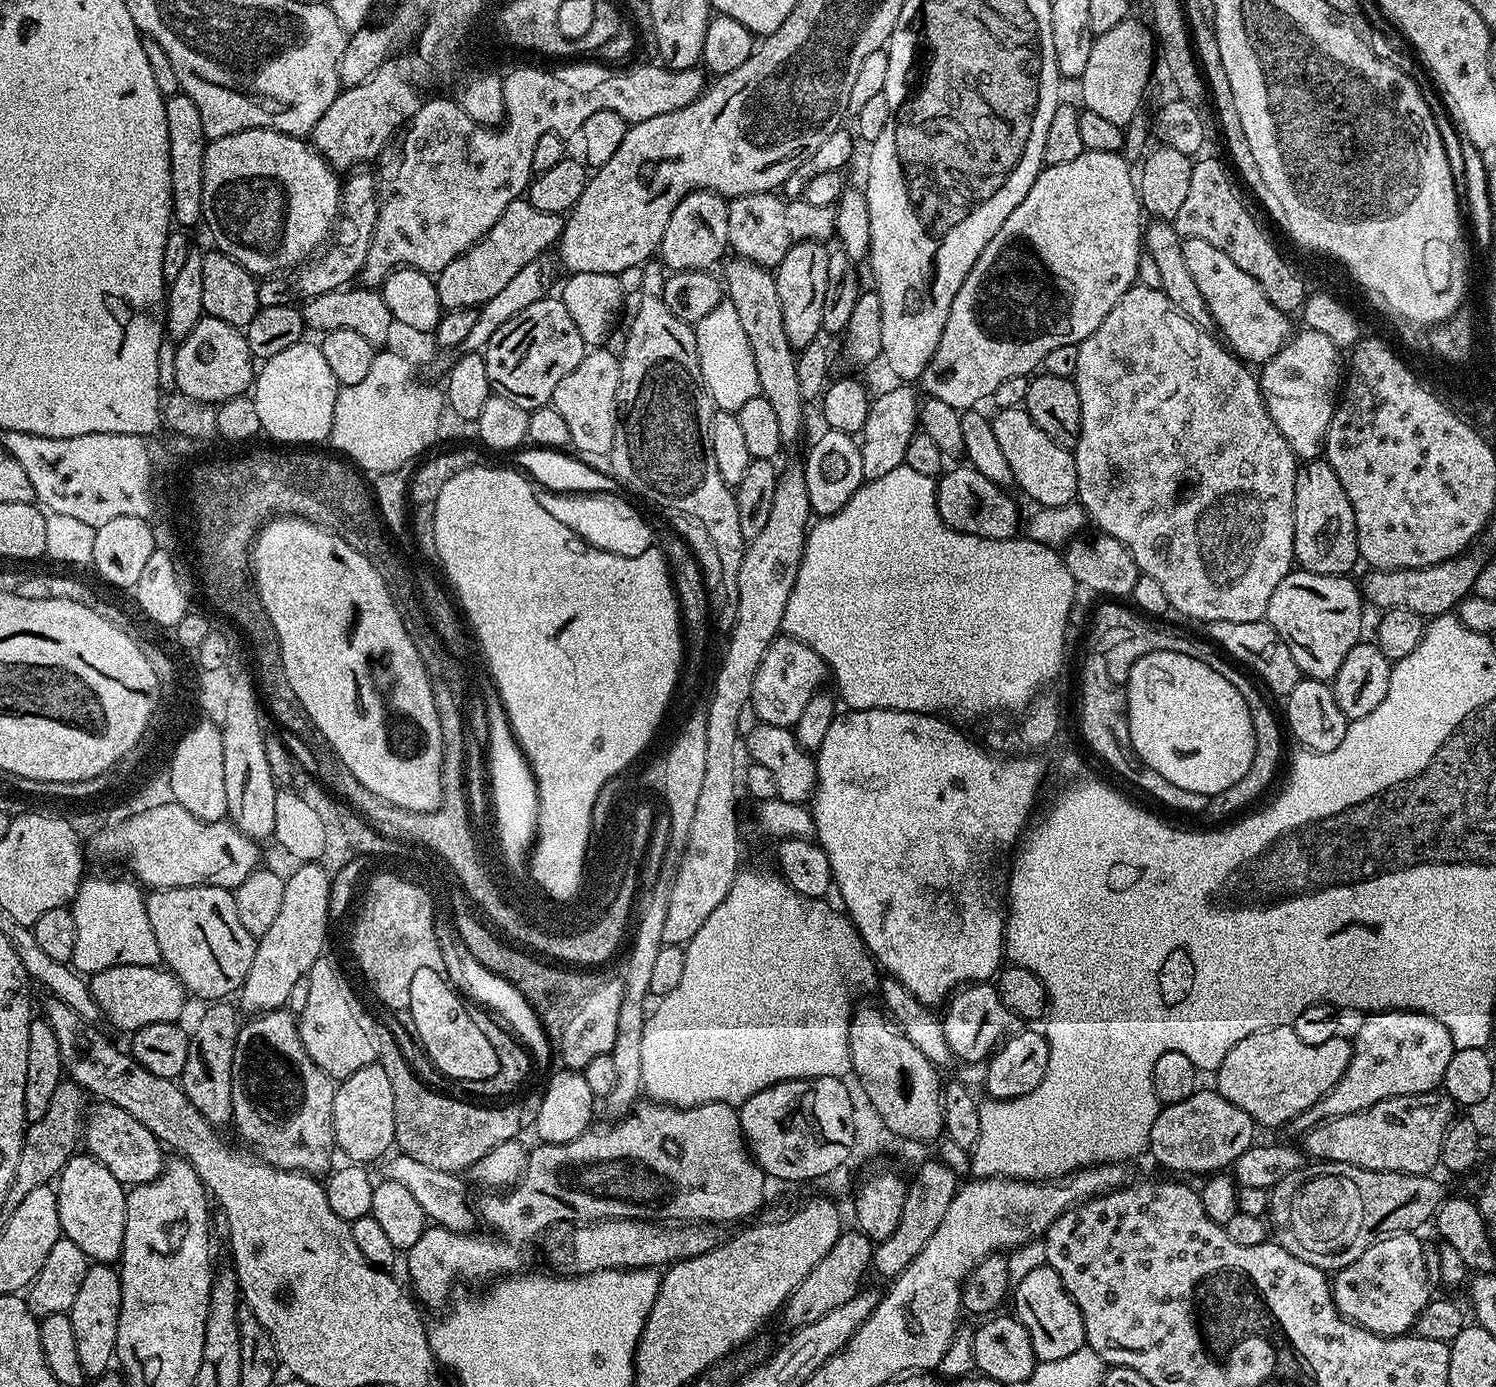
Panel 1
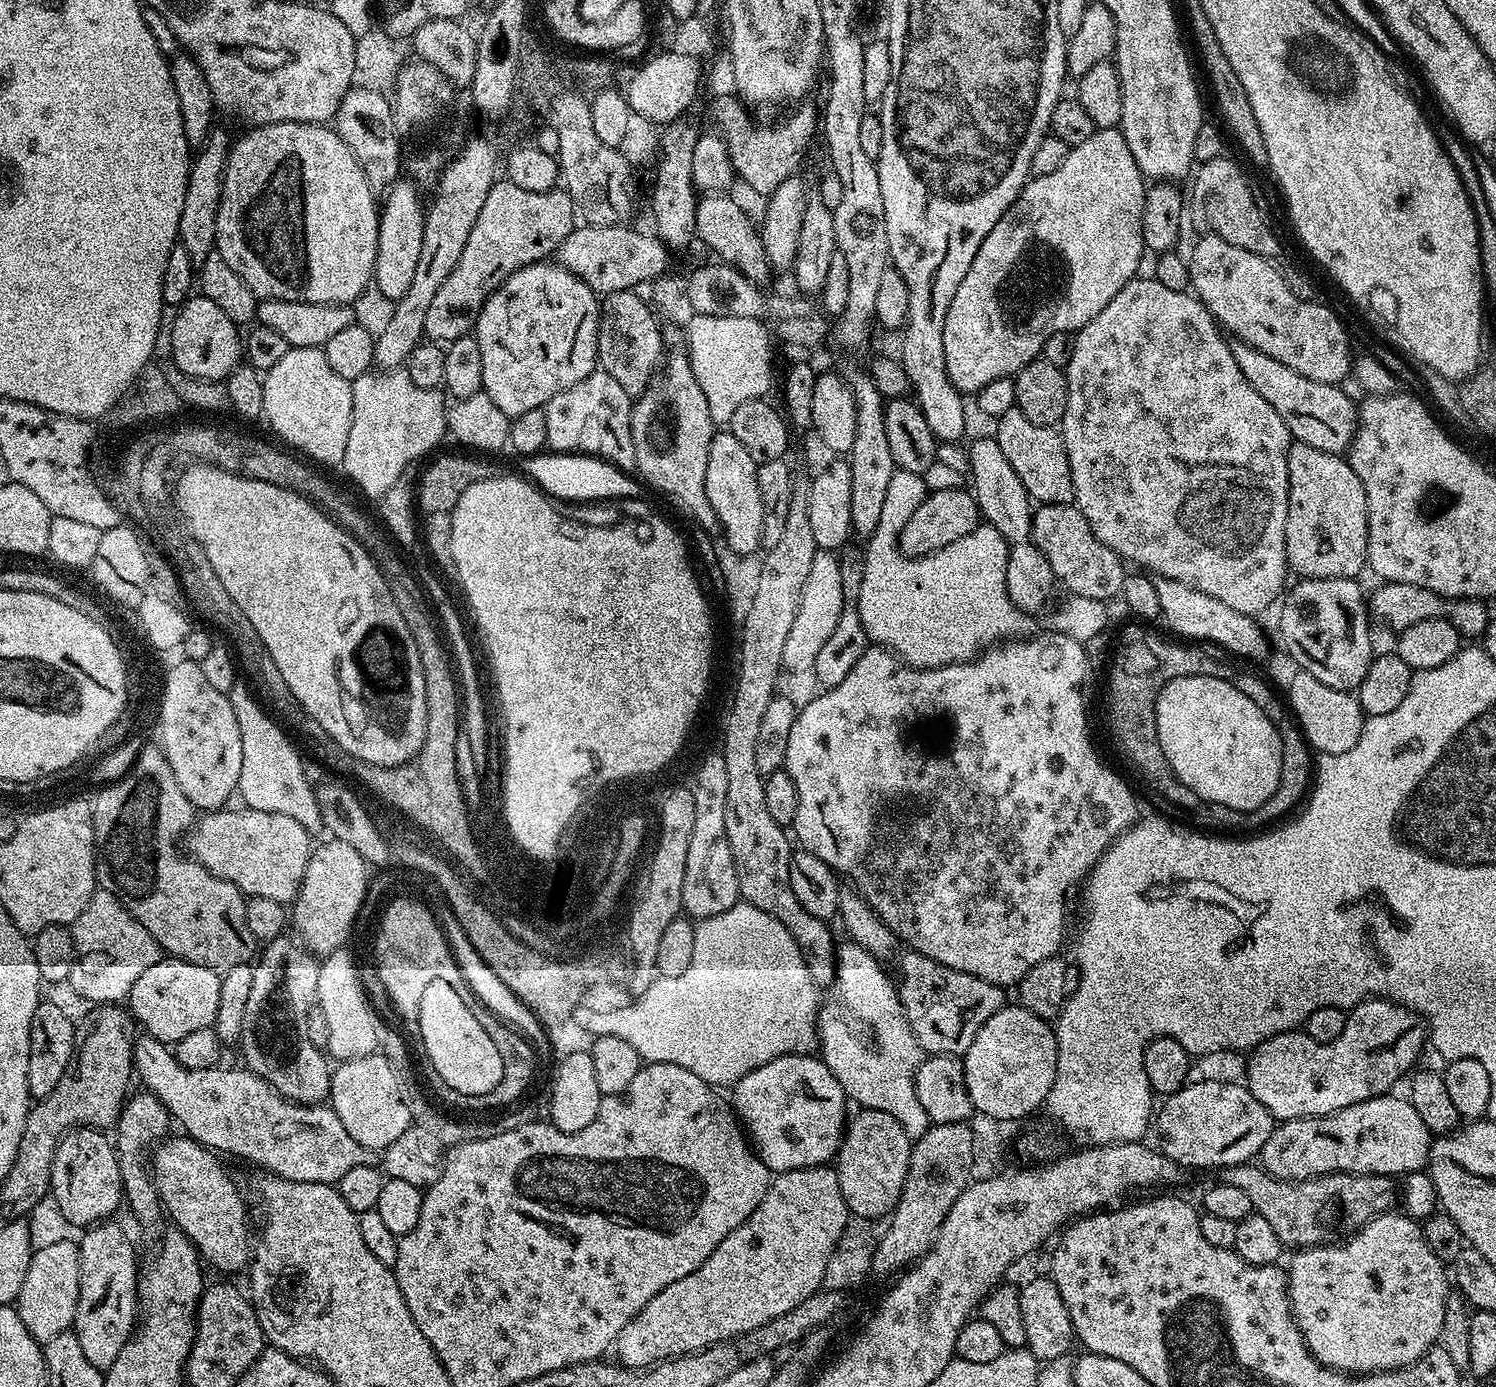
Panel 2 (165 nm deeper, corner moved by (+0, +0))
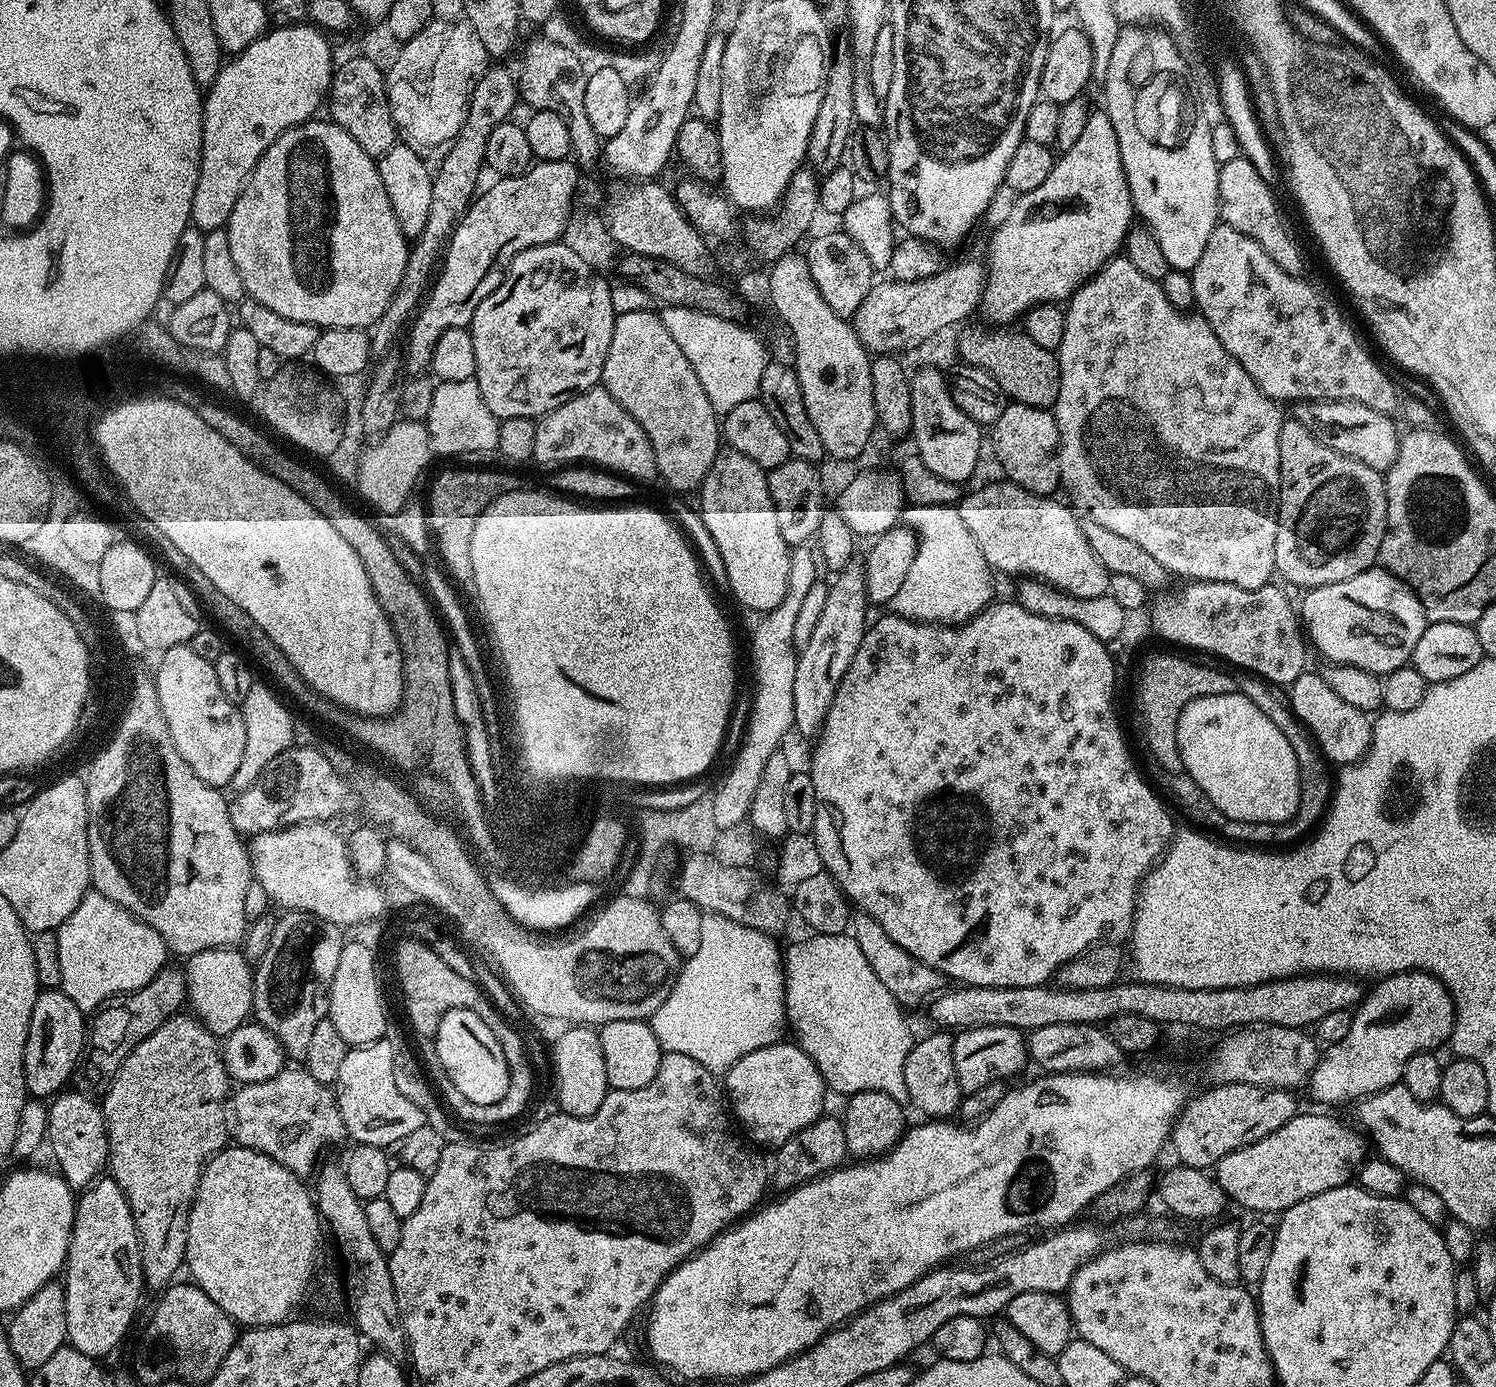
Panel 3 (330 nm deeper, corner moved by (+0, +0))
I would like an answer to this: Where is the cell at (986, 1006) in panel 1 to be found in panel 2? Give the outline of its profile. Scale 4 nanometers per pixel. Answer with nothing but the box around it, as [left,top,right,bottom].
[898,950,1005,1057]

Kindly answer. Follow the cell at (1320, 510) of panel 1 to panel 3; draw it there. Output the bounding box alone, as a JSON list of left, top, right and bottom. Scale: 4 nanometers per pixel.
[1274,419,1388,590]

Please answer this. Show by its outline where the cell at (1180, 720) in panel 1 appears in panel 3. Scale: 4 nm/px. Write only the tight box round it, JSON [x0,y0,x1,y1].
[1176,692,1301,824]

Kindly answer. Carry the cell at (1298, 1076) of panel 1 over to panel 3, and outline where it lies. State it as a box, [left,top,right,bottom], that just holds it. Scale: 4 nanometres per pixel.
[1310,972,1456,1105]

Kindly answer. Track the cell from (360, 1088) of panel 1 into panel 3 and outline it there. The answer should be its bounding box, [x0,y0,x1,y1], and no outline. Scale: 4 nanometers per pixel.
[334,1039,425,1149]

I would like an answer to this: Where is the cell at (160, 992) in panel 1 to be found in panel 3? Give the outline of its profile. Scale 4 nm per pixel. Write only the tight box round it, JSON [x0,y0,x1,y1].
[183,947,254,1036]

